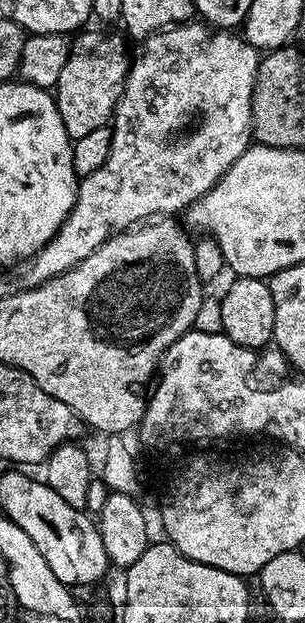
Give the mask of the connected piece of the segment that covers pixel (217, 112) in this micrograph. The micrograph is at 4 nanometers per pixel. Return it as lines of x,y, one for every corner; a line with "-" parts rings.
190,22
188,24
177,24
174,28
166,28
164,32
157,32
153,36
146,36
140,48
141,53
138,56
136,53
132,57
125,89
119,98
117,109
113,111
111,121
113,137
111,138
111,150
107,154
107,162
103,162
103,166
99,166
99,170
95,170
90,176
80,177
75,206
69,211
69,216
63,226
33,256
32,260
20,269
20,271
22,270
20,284
22,289
35,288
67,270
79,266
79,262
83,262
83,258
95,254
95,250
99,250
99,246
103,246
105,240
116,233
124,232
140,225
142,222
152,221
154,218
169,218
177,214
173,212
184,213
199,198
203,198
203,194
210,192
221,180
221,175
251,146
253,140
251,106
253,105
253,87
255,86
259,65
259,52
258,49
250,46
244,35
233,30
210,30
204,23

